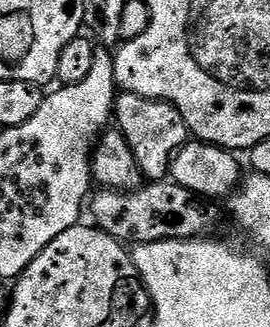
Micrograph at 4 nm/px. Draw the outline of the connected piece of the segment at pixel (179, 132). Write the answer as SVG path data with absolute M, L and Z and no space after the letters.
M120 94L115 100L113 123L125 137L125 141L129 141L129 149L133 149L133 157L137 157L137 165L147 181L166 180L170 176L175 154L189 141L185 117L181 117L179 110L164 99Z

